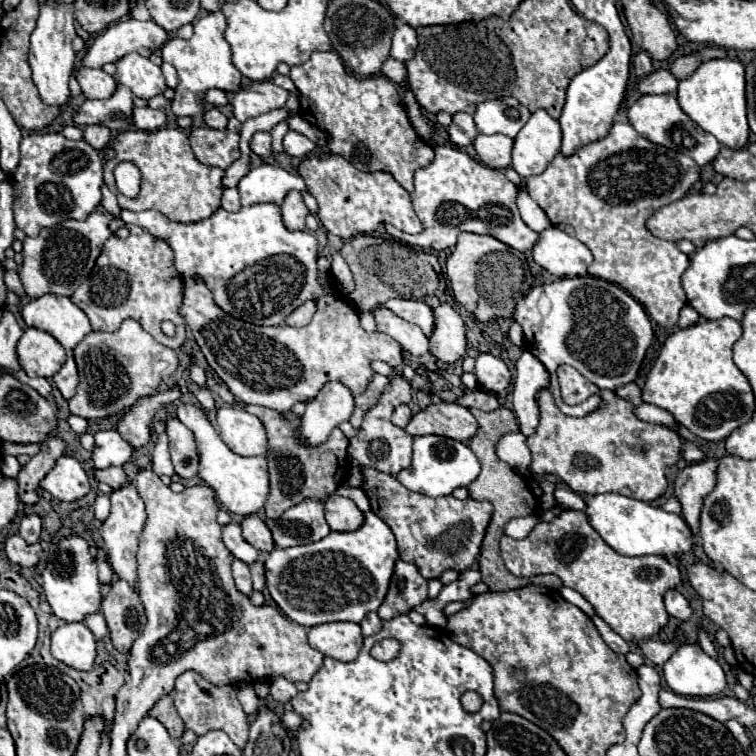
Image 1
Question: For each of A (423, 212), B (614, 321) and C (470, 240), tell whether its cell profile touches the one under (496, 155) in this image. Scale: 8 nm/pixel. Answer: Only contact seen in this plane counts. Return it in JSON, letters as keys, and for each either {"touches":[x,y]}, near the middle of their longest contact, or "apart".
{"A":{"touches":[489,166]},"B":"apart","C":"apart"}

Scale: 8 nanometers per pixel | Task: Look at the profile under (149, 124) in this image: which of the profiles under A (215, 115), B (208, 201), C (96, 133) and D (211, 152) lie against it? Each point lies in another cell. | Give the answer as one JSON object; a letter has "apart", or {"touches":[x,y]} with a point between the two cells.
{"A":"apart","B":{"touches":[148,131]},"C":"apart","D":"apart"}

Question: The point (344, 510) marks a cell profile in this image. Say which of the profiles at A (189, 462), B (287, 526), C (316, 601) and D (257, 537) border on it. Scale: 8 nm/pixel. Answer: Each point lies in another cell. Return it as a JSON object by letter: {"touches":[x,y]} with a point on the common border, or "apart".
{"A":"apart","B":{"touches":[325,516]},"C":{"touches":[352,529]},"D":"apart"}

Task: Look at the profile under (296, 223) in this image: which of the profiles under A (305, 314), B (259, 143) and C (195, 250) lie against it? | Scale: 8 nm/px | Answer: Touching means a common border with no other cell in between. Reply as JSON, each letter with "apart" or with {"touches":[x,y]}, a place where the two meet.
{"A":"apart","B":"apart","C":{"touches":[285,225]}}

